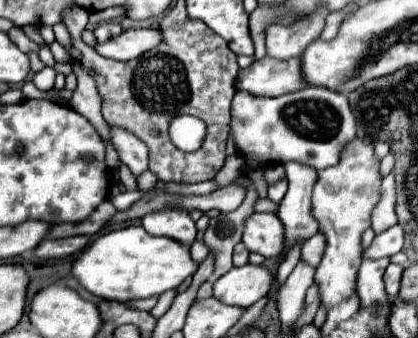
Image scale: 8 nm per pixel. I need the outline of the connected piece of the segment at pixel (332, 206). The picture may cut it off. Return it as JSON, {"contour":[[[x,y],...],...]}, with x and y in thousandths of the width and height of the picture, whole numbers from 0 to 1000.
{"contour":[[[856,405],[828,423],[799,494],[761,506],[761,536],[746,565],[746,642],[780,701],[780,737],[756,790],[751,831],[766,843],[766,885],[780,914],[809,902],[852,855],[852,808],[866,778],[861,701],[885,672],[890,618],[909,595],[909,541],[909,470],[895,453],[895,429]]]}

